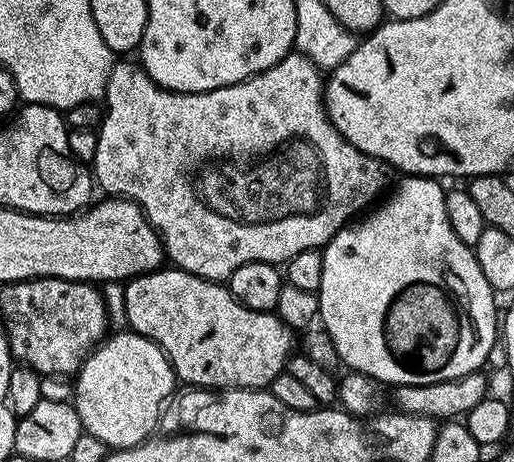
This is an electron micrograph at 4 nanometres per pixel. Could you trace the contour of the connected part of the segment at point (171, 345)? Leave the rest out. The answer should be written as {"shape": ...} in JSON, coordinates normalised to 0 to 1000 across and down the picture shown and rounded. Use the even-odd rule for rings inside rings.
{"shape":[[[309,578],[300,584],[298,591],[278,591],[272,600],[257,600],[251,608],[243,610],[241,626],[245,626],[245,695],[255,714],[263,721],[270,721],[274,729],[286,729],[288,736],[300,738],[305,742],[315,758],[323,762],[323,773],[331,781],[331,792],[339,797],[339,814],[344,818],[348,827],[364,825],[360,831],[370,838],[391,838],[397,842],[516,842],[523,838],[529,829],[529,820],[537,820],[537,812],[545,812],[553,805],[556,797],[556,784],[564,779],[568,771],[568,753],[564,755],[564,745],[570,742],[574,723],[568,719],[566,710],[554,701],[541,686],[539,675],[516,677],[514,673],[490,673],[482,665],[475,665],[469,656],[459,649],[453,639],[447,636],[446,623],[438,615],[426,613],[422,608],[401,608],[393,600],[383,600],[381,595],[374,595],[366,587],[358,587],[356,582],[348,582],[344,578],[329,578],[331,582],[323,582],[325,578]]]}

